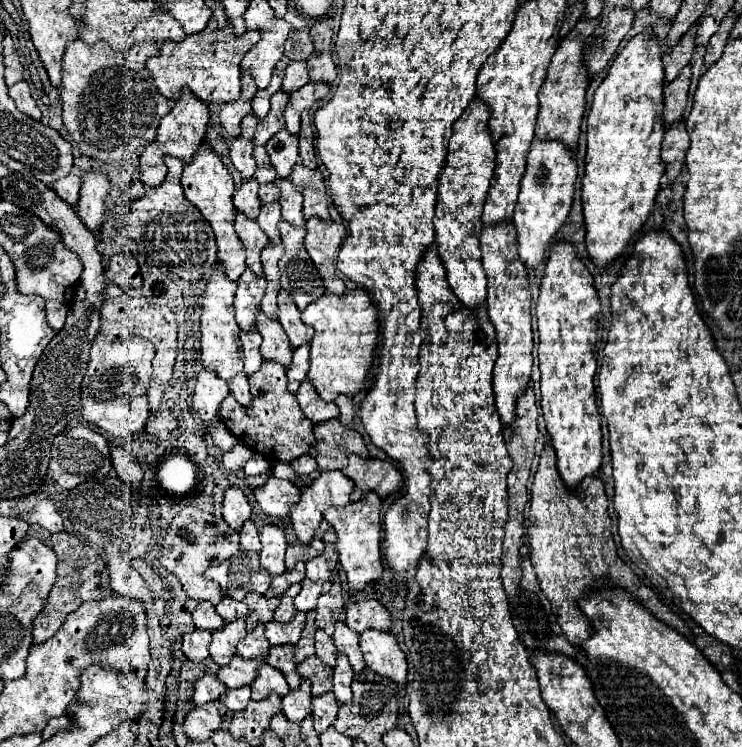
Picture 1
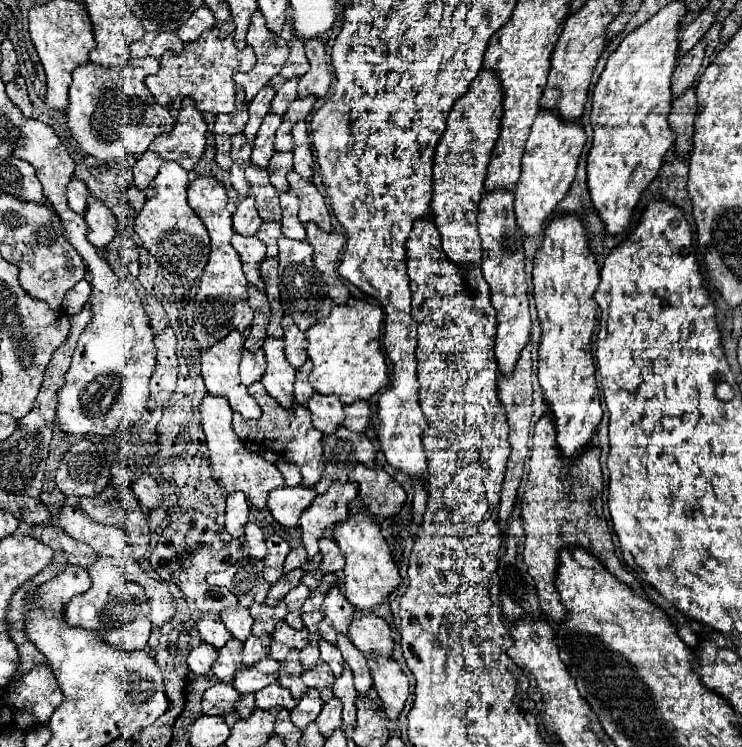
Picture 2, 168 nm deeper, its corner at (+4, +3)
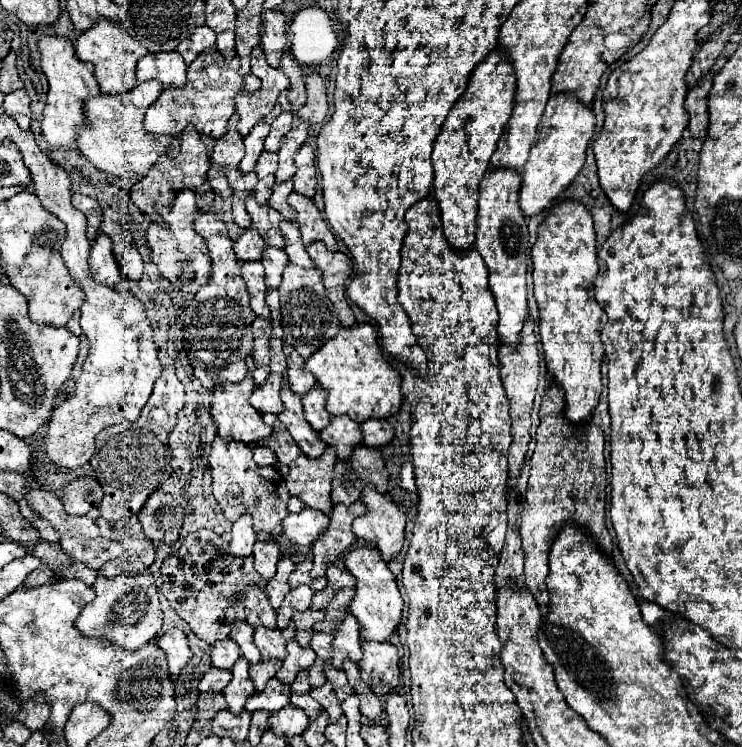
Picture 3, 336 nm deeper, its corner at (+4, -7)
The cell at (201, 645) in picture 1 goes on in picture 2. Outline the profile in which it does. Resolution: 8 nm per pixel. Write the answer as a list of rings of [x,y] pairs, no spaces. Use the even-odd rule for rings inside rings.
[[[202,642],[198,648],[194,648],[188,654],[188,666],[196,676],[208,676],[212,670],[212,664],[216,662],[216,656],[218,656],[218,650]]]

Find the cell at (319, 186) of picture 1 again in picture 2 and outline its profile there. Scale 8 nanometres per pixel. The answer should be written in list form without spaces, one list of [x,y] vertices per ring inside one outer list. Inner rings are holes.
[[[292,170],[288,172],[288,184],[290,184],[290,192],[296,194],[300,198],[300,222],[314,222],[320,230],[330,232],[330,212],[326,208],[326,202],[322,198],[322,194],[316,190],[316,186],[310,180],[298,178],[298,174]]]

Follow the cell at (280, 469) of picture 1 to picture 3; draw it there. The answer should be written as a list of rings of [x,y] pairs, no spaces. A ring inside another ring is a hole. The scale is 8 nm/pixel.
[[[356,446],[348,460],[336,460],[332,480],[332,504],[352,504],[360,500],[362,488],[374,484],[378,492],[386,492],[388,472],[382,454],[374,448]]]

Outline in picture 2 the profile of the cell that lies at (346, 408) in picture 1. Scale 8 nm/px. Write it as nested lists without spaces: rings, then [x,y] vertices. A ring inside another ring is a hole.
[[[360,400],[360,402],[354,402],[350,406],[344,406],[344,414],[346,414],[346,420],[344,420],[344,426],[354,430],[354,432],[366,432],[368,430],[368,424],[370,424],[370,418],[372,418],[372,410],[370,410],[370,404]]]

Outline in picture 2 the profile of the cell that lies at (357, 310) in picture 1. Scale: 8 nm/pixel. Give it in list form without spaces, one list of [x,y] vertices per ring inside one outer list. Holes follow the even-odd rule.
[[[350,300],[346,306],[334,306],[332,314],[306,332],[306,354],[314,364],[310,384],[318,394],[336,394],[344,404],[370,400],[390,384],[388,366],[380,350],[382,310],[364,300]]]

